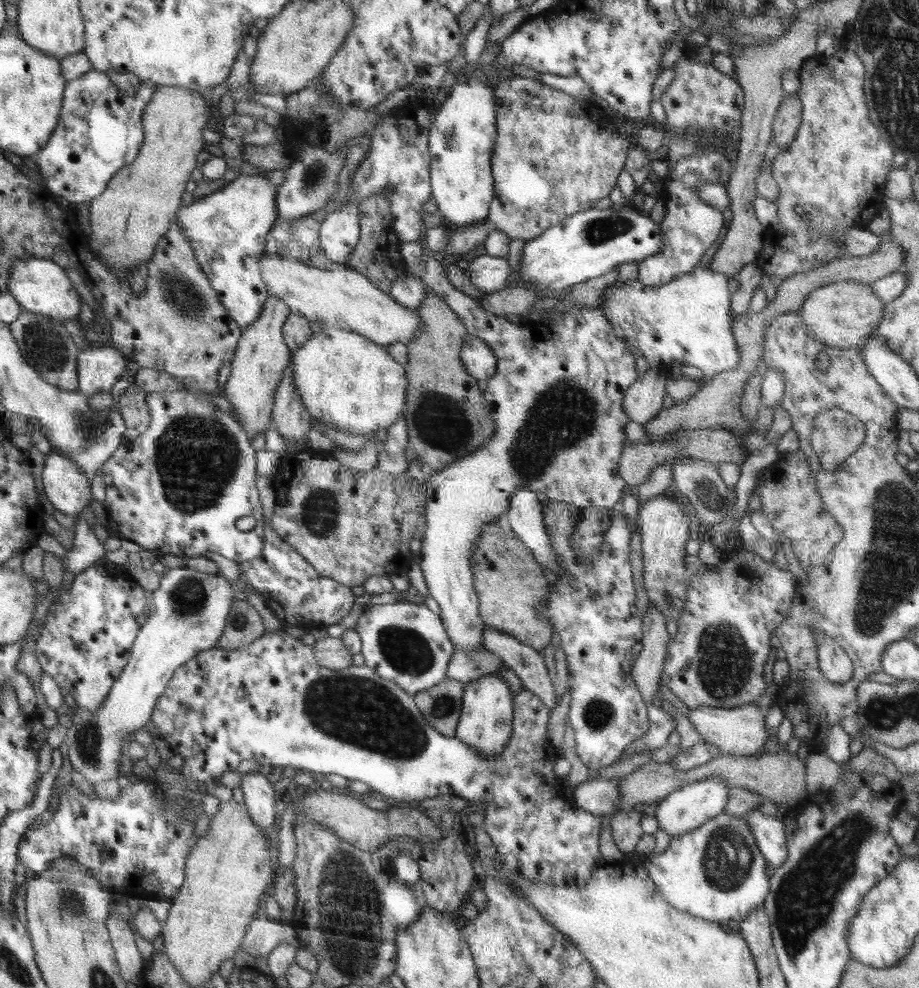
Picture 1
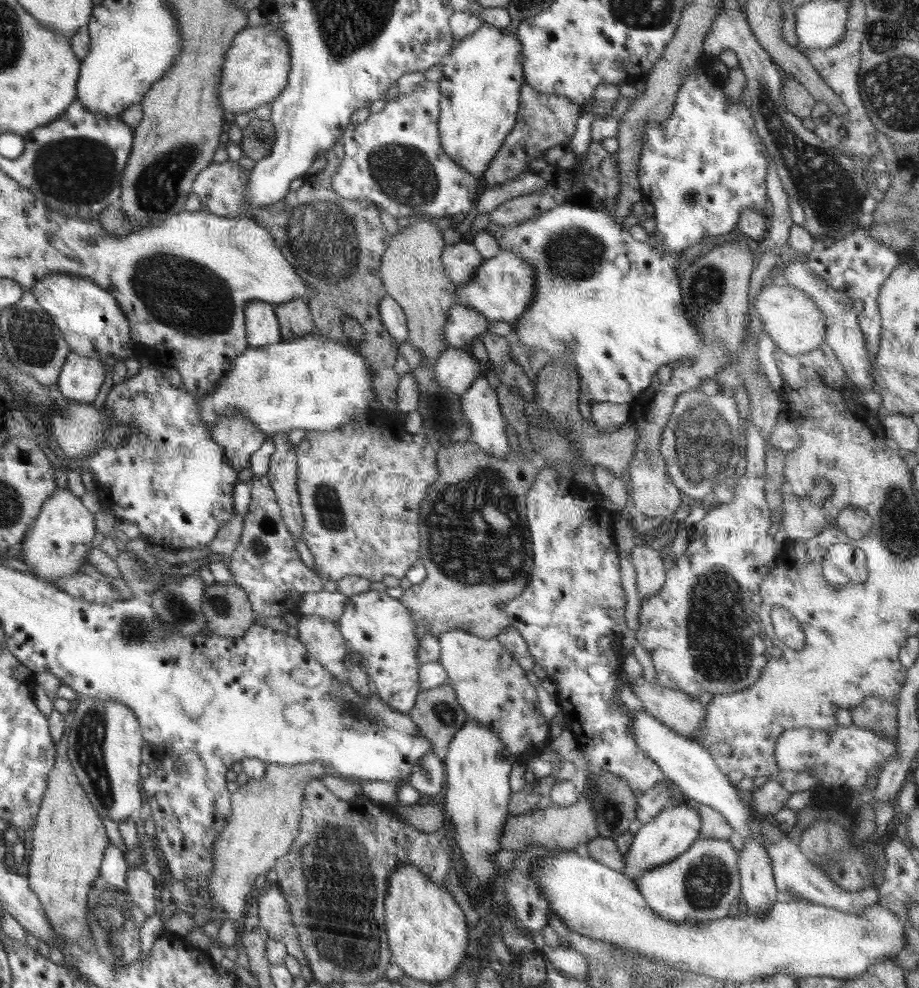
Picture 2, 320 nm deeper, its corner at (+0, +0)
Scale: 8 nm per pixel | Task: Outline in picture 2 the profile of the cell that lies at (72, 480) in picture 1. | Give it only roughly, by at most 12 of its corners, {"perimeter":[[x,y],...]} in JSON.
{"perimeter":[[68,490],[43,504],[20,550],[56,586],[83,572],[94,514]]}

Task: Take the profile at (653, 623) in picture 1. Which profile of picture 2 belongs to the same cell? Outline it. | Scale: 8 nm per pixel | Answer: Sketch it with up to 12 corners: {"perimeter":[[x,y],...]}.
{"perimeter":[[651,544],[635,546],[631,562],[642,600],[664,586],[667,565]]}

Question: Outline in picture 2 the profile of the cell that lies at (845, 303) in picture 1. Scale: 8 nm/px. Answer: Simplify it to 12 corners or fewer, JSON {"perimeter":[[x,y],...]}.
{"perimeter":[[761,288],[764,332],[790,356],[824,345],[825,318],[799,288]]}

